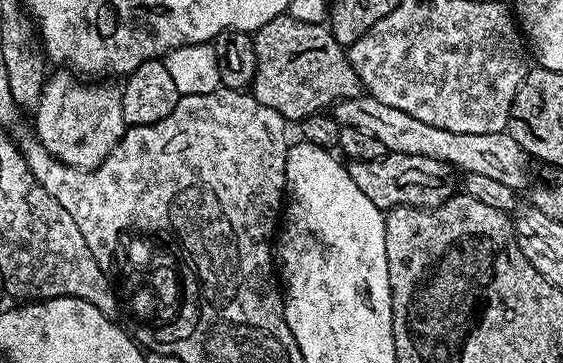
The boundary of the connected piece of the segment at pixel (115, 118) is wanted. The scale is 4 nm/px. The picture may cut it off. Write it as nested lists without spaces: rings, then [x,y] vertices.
[[[56,71],[44,82],[40,93],[40,104],[34,110],[36,116],[36,140],[46,147],[51,157],[57,157],[72,169],[96,169],[110,156],[112,149],[124,137],[125,124],[122,119],[119,92],[107,89],[100,83],[83,85],[71,72]]]

